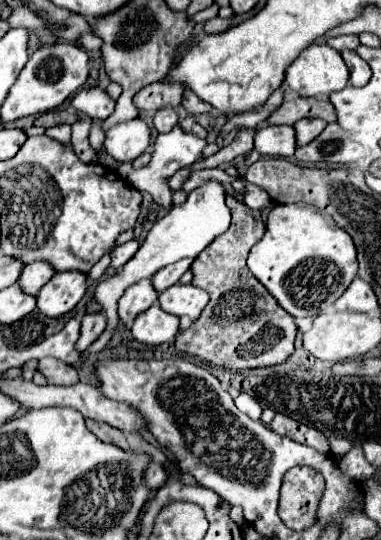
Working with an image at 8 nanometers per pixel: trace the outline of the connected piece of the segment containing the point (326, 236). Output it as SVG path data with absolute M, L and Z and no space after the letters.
M274 205L266 219L264 237L250 249L248 267L254 277L274 295L274 299L284 307L292 317L316 317L326 307L334 305L334 301L348 289L358 271L356 247L352 237L336 227L330 215L322 215L318 209L310 205Z

